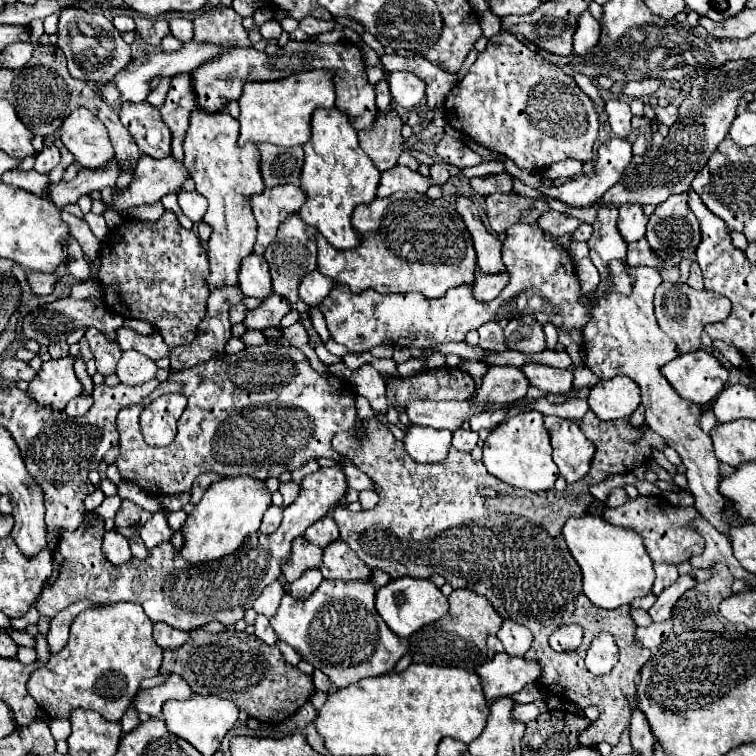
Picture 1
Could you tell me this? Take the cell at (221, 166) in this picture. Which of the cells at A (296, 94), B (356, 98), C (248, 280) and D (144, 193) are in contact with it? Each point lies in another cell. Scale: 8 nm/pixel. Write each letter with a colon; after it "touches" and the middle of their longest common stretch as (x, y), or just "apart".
A: touches (238, 137)
B: touches (210, 112)
C: touches (239, 266)
D: touches (186, 168)

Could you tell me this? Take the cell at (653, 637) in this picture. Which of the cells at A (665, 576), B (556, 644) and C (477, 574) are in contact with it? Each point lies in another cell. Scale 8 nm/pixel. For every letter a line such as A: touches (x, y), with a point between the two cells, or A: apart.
A: apart
B: apart
C: touches (639, 644)

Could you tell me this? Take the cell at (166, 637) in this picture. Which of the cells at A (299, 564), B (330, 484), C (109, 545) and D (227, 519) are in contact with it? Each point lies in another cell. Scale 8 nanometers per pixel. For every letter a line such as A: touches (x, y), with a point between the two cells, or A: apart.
A: apart
B: touches (171, 625)
C: apart
D: apart

